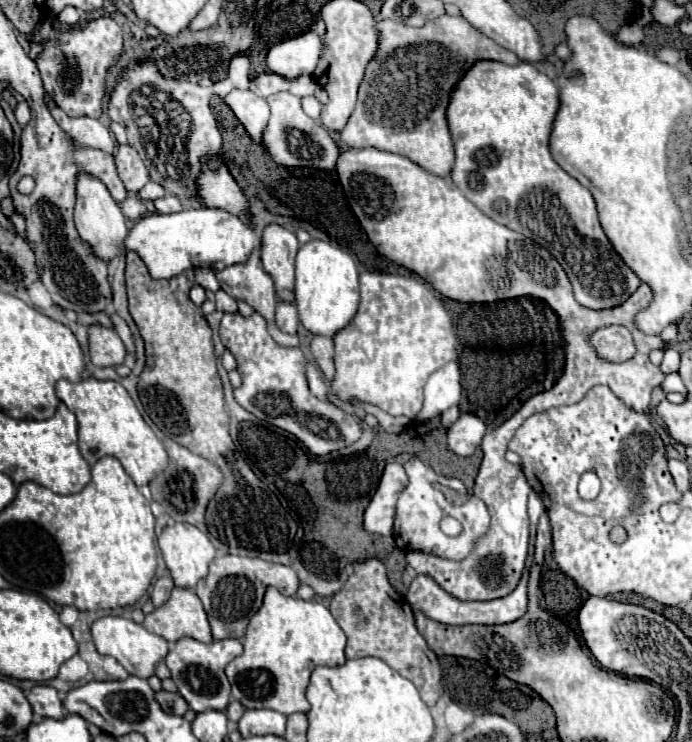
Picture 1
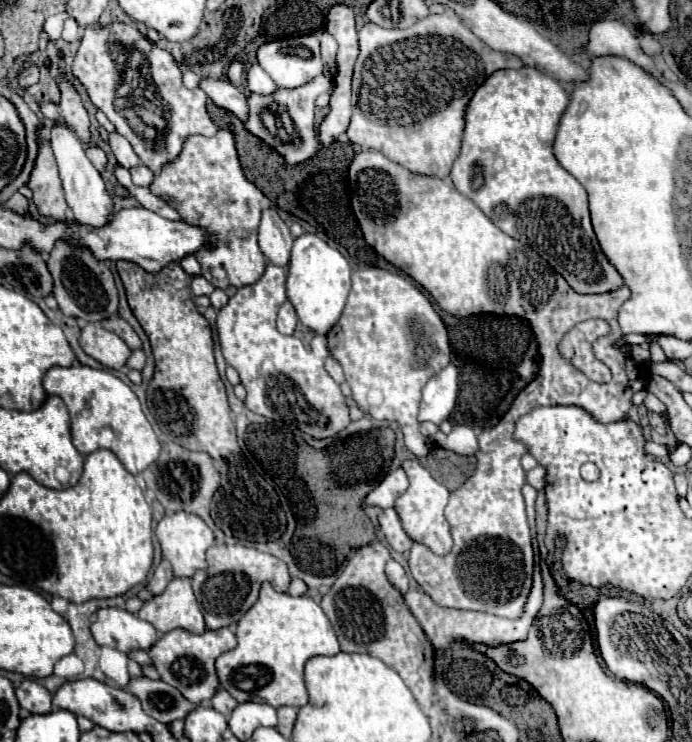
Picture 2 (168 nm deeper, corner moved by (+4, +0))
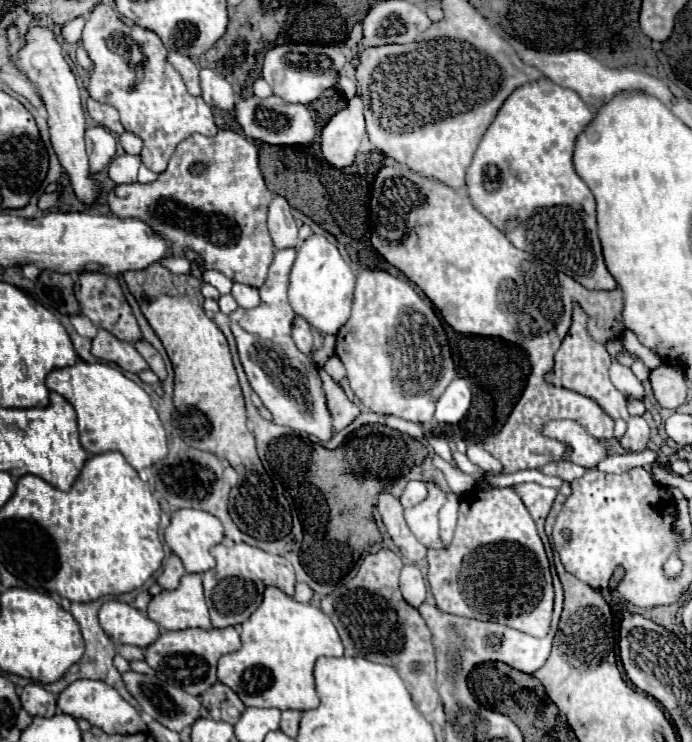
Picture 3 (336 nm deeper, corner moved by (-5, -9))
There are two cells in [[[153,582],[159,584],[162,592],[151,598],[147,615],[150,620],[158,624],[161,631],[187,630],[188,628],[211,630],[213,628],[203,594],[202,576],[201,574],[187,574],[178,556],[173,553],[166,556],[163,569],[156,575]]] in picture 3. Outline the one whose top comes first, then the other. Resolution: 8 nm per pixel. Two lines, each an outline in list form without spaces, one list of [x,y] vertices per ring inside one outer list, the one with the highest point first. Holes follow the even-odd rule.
[[[173,553],[166,556],[163,569],[156,575],[153,582],[159,584],[162,590],[173,591],[178,588],[181,578],[187,574],[180,558]]]
[[[185,574],[173,591],[162,590],[148,603],[147,615],[161,631],[211,630],[201,574]]]

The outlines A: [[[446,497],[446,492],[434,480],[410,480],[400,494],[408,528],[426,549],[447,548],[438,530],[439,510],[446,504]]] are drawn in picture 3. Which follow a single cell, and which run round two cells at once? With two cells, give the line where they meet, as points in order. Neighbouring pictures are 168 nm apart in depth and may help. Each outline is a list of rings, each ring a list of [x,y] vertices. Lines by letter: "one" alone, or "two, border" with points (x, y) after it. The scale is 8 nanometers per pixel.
A: two, border (423, 482), (426, 487), (425, 497), (418, 503), (405, 509)

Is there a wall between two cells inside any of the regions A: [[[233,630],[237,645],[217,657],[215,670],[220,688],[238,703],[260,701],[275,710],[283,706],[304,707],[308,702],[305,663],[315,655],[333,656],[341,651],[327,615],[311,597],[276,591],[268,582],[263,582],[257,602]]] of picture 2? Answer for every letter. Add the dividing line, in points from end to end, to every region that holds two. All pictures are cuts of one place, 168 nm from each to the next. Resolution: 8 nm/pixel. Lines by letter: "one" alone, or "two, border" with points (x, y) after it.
A: one

